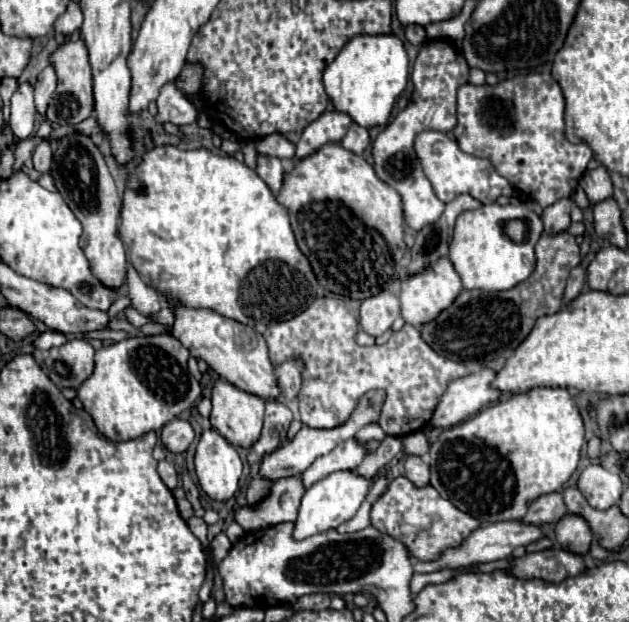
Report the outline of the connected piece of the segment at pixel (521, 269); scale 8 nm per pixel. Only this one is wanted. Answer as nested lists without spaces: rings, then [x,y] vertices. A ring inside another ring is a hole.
[[[482,205],[474,211],[464,211],[456,219],[454,239],[450,243],[450,261],[458,271],[462,285],[466,289],[482,289],[482,291],[504,291],[516,287],[518,283],[526,281],[534,271],[534,245],[544,233],[542,219],[528,209],[526,205]],[[522,221],[524,223],[524,237],[522,241],[514,241],[506,233],[506,223]]]

